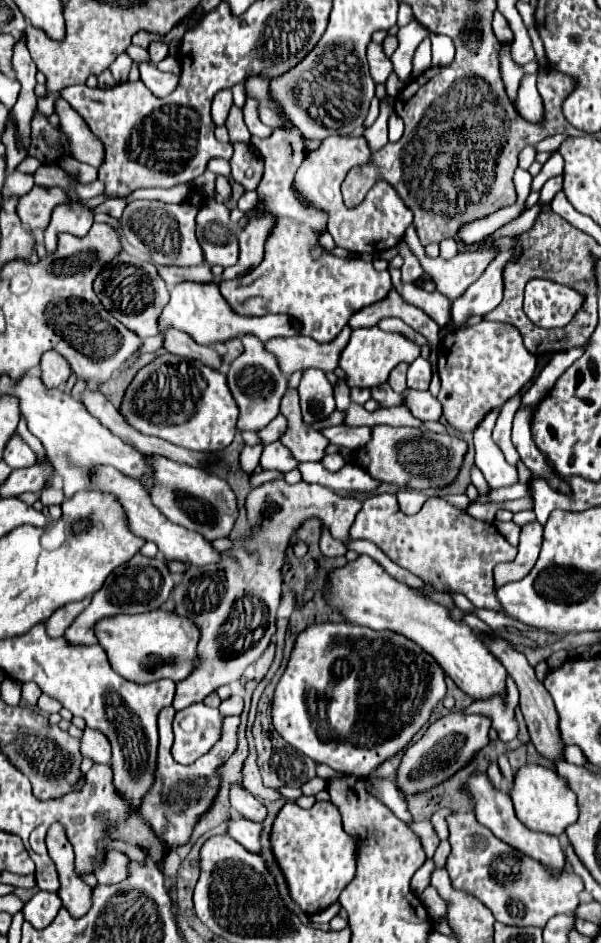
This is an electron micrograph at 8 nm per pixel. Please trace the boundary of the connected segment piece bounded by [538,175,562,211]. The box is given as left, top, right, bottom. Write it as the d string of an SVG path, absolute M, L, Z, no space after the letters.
M556 175L556 177L550 177L544 187L540 189L540 199L538 199L538 205L542 205L542 211L548 209L548 203L552 201L552 197L562 189L562 175Z

